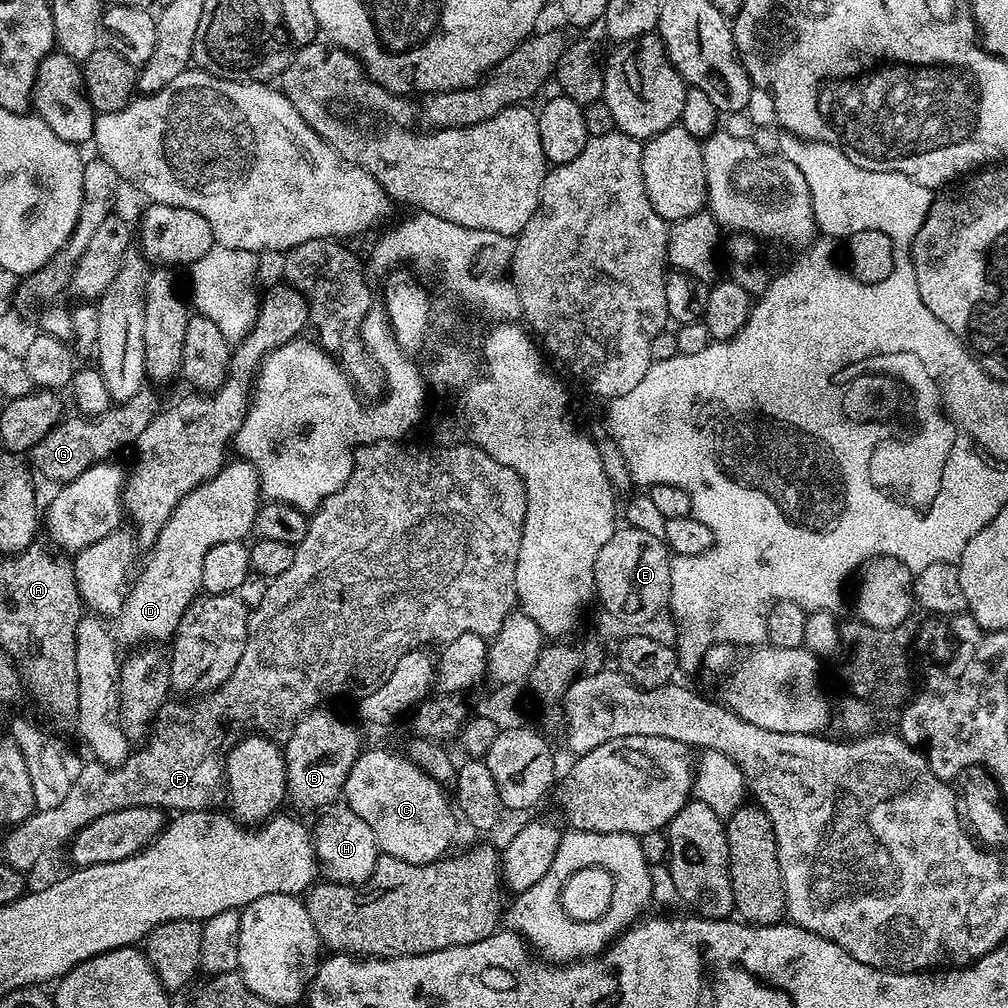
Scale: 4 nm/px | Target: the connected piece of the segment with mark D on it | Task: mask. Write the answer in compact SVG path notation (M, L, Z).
M236 458L236 461L225 463L214 478L210 478L205 484L199 484L172 511L172 516L166 526L156 537L154 551L156 557L144 568L144 573L131 585L127 599L118 617L120 623L119 639L121 640L146 640L142 642L167 641L175 633L180 619L188 612L188 607L196 599L202 588L202 562L206 554L214 546L222 542L234 542L244 540L247 532L253 531L256 522L256 512L262 503L262 489L260 487L260 475L256 473L256 468L249 460Z

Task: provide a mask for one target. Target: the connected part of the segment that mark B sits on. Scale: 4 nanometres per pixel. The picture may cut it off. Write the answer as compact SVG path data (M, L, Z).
M313 710L301 718L291 730L288 744L283 745L284 761L288 763L287 795L300 808L320 808L339 797L348 771L362 751L359 730L350 721L340 721L334 713L324 711Z

